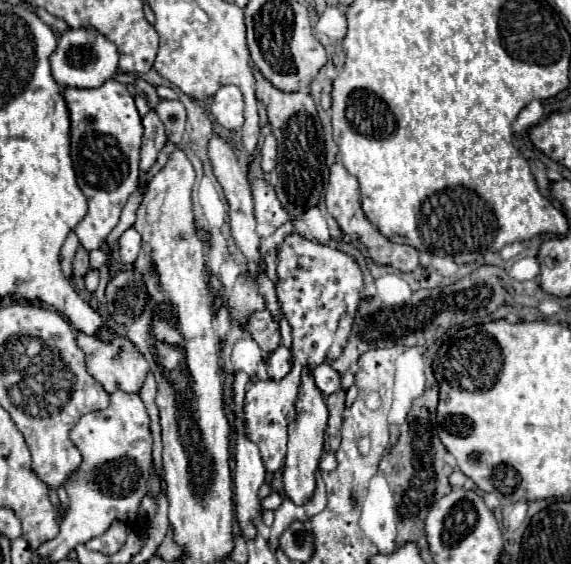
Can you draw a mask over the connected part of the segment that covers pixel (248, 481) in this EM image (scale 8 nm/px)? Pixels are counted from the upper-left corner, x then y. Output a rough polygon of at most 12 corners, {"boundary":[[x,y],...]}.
{"boundary":[[235,372],[235,512],[241,534],[257,538],[265,468],[243,432],[249,382]]}

